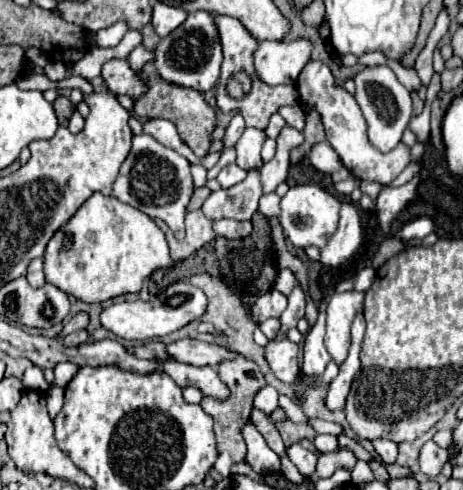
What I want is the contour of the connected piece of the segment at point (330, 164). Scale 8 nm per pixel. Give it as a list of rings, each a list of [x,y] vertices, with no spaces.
[[[328,142],[314,144],[308,152],[308,160],[316,170],[320,170],[324,174],[332,174],[342,166],[338,154],[332,150],[332,146],[328,146]]]

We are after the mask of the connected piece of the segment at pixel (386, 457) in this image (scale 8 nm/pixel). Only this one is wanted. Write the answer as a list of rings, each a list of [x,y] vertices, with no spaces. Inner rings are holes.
[[[378,438],[378,440],[372,440],[372,446],[384,462],[396,462],[396,454],[398,454],[398,444],[396,442],[386,440],[386,438]]]

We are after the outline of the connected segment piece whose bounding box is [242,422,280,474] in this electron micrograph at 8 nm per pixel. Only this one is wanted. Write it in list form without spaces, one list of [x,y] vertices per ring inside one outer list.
[[[248,422],[248,426],[244,426],[242,434],[244,434],[246,450],[248,450],[246,462],[252,466],[252,470],[260,472],[260,474],[278,472],[280,470],[280,458],[268,448],[268,444],[264,442],[264,438],[256,430],[256,426],[252,422]]]

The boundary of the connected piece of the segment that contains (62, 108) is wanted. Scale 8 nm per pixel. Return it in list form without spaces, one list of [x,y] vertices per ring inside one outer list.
[[[66,96],[56,98],[56,102],[54,102],[54,110],[56,110],[56,116],[58,116],[60,126],[68,126],[68,118],[72,116],[74,108],[76,108],[76,106],[70,102],[70,98],[66,98]]]

